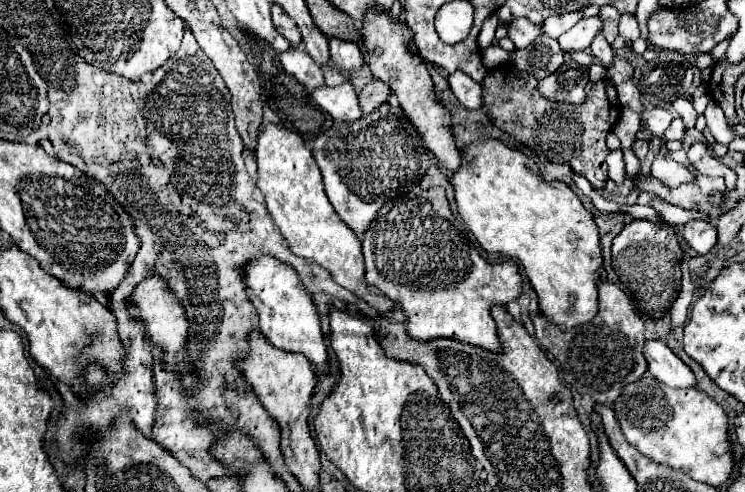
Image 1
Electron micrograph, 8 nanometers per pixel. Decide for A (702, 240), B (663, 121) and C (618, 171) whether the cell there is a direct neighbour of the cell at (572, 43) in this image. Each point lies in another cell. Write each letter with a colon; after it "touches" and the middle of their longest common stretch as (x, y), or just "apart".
A: apart
B: apart
C: apart

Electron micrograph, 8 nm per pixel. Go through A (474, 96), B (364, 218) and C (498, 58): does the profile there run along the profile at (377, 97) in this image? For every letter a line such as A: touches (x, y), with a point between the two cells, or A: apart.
A: apart
B: touches (375, 108)
C: apart

